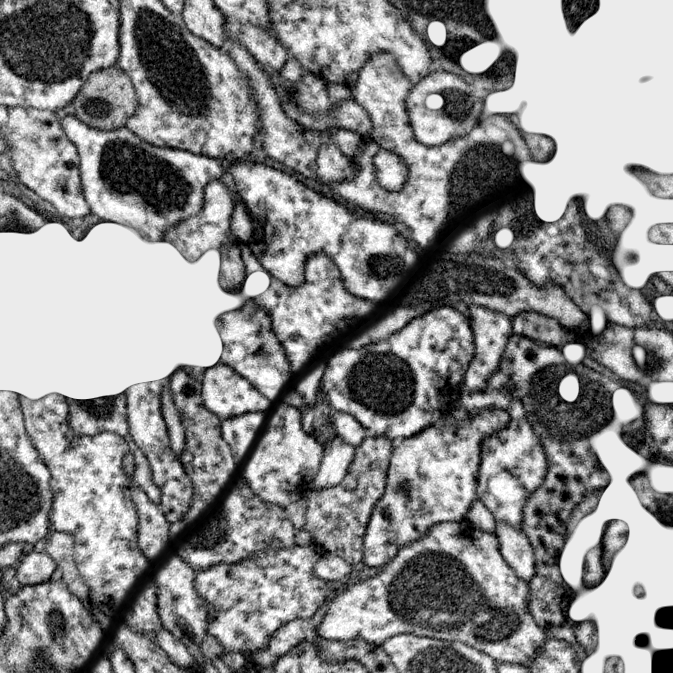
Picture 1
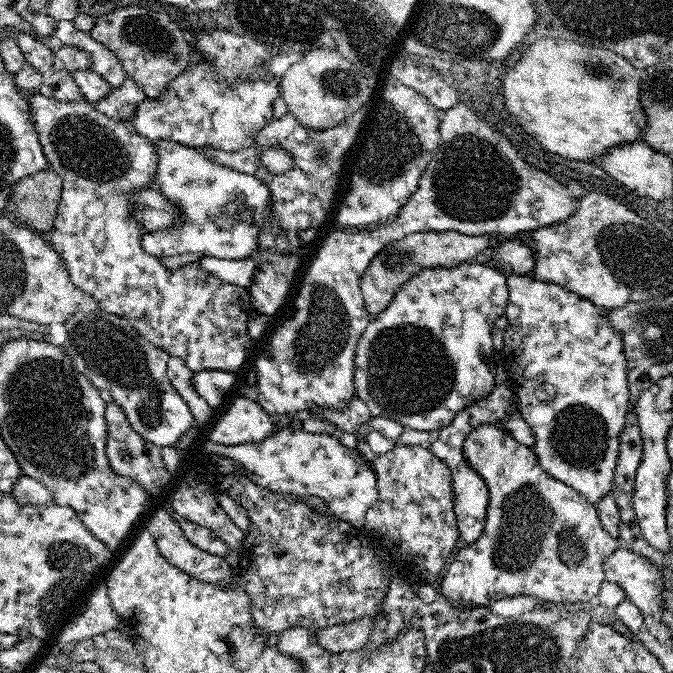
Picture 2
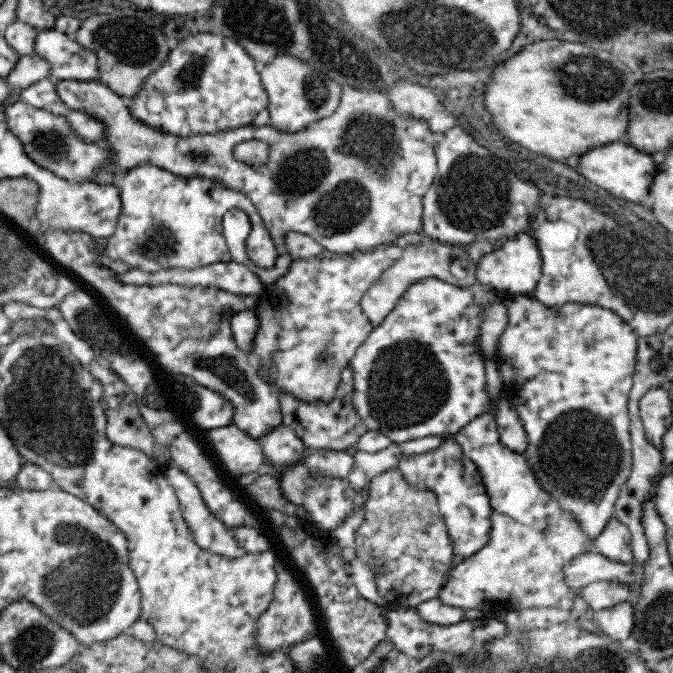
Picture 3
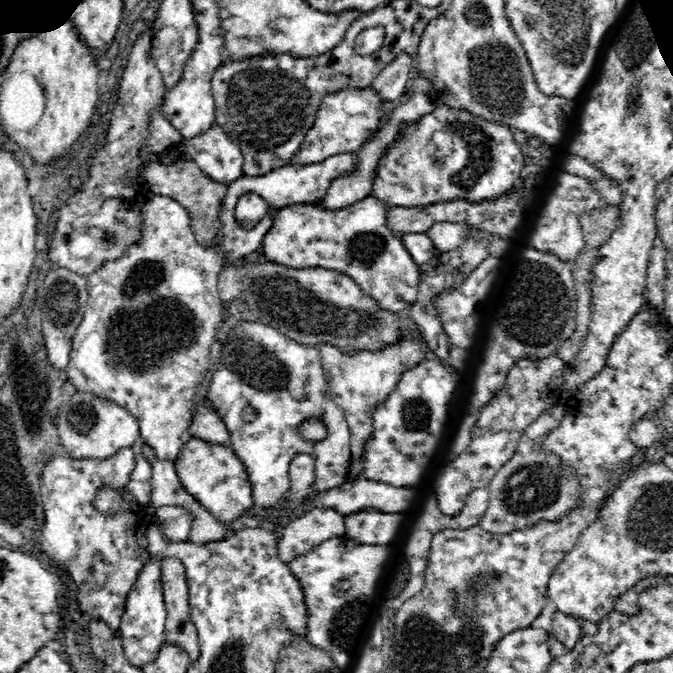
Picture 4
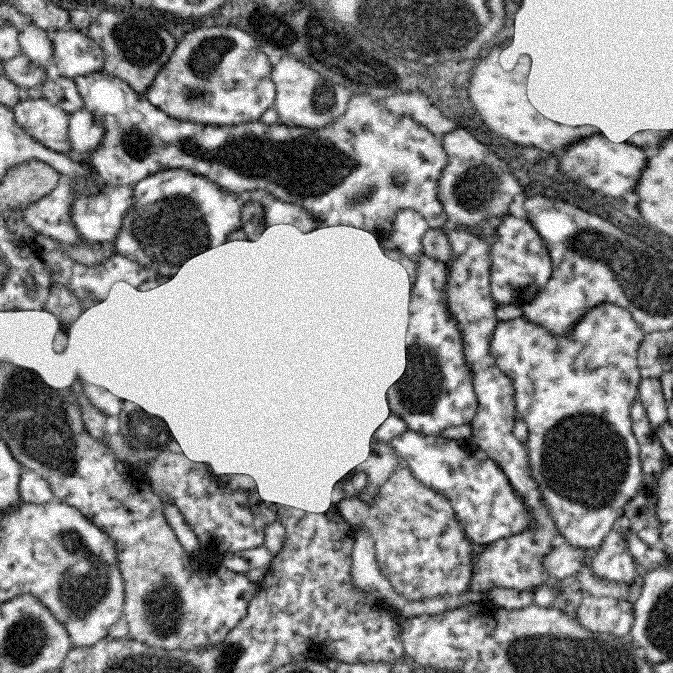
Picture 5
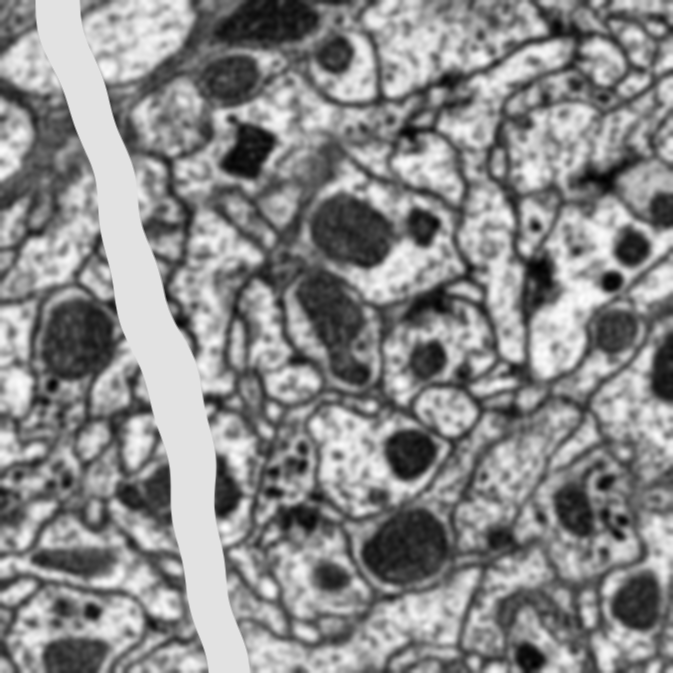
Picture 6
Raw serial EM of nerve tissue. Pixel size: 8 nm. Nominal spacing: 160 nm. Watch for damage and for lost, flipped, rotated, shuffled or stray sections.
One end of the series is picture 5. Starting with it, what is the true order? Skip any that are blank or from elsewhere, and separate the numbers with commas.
5, 3, 2, 1, 4, 6

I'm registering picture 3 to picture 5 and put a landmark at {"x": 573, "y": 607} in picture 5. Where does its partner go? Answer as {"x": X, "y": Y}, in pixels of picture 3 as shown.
{"x": 563, "y": 615}

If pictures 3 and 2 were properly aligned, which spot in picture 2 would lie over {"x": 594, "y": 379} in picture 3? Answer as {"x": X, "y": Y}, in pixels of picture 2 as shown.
{"x": 591, "y": 371}

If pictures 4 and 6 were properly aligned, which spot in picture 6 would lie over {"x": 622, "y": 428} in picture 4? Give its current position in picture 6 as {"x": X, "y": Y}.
{"x": 543, "y": 589}

